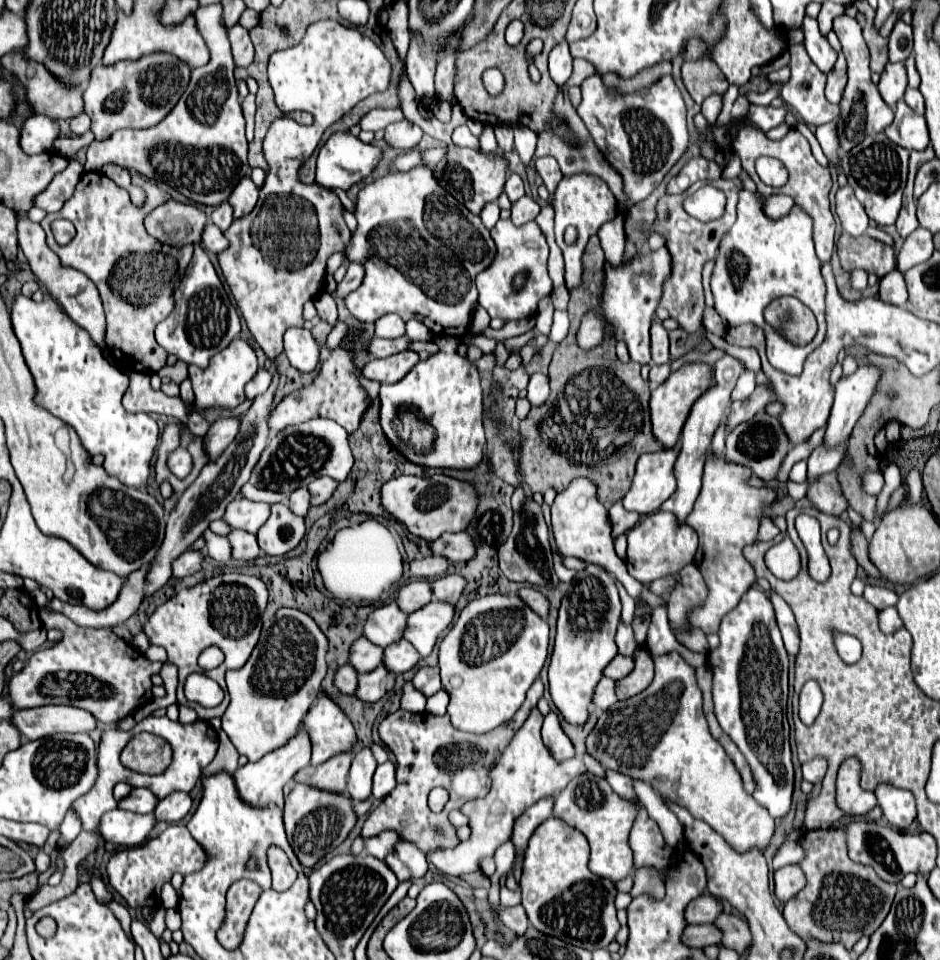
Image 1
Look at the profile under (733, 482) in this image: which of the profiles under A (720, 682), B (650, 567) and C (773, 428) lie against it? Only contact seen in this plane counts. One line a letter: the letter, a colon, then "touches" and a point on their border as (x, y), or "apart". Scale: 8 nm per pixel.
A: touches (734, 606)
B: touches (697, 536)
C: touches (739, 464)

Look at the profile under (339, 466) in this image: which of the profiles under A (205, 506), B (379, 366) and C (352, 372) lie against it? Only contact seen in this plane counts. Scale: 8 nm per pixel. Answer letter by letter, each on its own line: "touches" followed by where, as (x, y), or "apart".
A: touches (259, 457)
B: apart
C: touches (315, 417)

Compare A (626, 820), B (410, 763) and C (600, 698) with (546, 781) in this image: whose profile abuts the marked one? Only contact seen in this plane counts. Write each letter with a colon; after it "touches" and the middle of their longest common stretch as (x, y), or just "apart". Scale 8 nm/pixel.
A: touches (571, 780)
B: touches (499, 759)
C: apart

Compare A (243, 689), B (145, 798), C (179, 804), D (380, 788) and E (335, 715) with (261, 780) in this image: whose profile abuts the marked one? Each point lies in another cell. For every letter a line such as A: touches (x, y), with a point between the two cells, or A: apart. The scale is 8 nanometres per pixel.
A: touches (276, 748)
B: apart
C: apart
D: apart
E: touches (310, 744)

